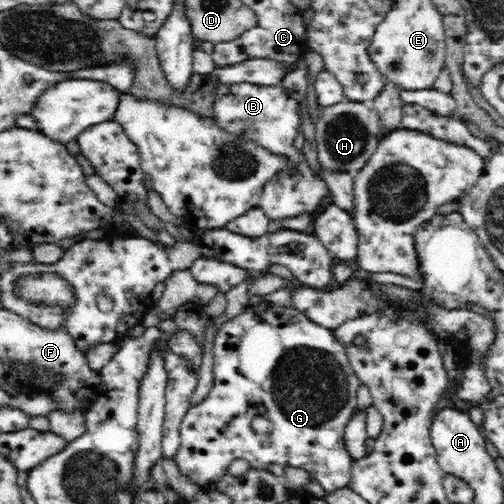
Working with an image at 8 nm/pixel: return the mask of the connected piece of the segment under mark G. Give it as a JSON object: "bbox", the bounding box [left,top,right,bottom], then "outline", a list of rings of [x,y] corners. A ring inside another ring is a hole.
{"bbox":[173,302,360,494],"outline":[[[262,302],[258,306],[249,306],[244,312],[236,314],[232,320],[228,320],[220,326],[218,332],[210,333],[210,343],[214,344],[214,380],[213,387],[209,395],[199,404],[193,405],[186,411],[179,426],[179,438],[181,440],[178,452],[173,456],[174,462],[182,471],[184,476],[188,476],[196,484],[211,486],[218,482],[226,474],[229,464],[236,458],[246,460],[251,468],[266,469],[268,464],[277,462],[282,466],[294,466],[294,468],[303,468],[312,479],[316,479],[322,491],[329,494],[332,490],[338,490],[342,487],[348,487],[351,481],[351,470],[355,458],[348,452],[345,445],[344,435],[352,415],[357,408],[356,392],[360,380],[352,370],[349,358],[347,357],[347,346],[336,338],[335,331],[325,326],[320,326],[312,322],[303,312],[294,308],[284,308],[284,306],[274,306],[268,302]],[[262,416],[269,420],[271,424],[265,436],[261,436],[252,429],[252,421],[255,417]]]}

